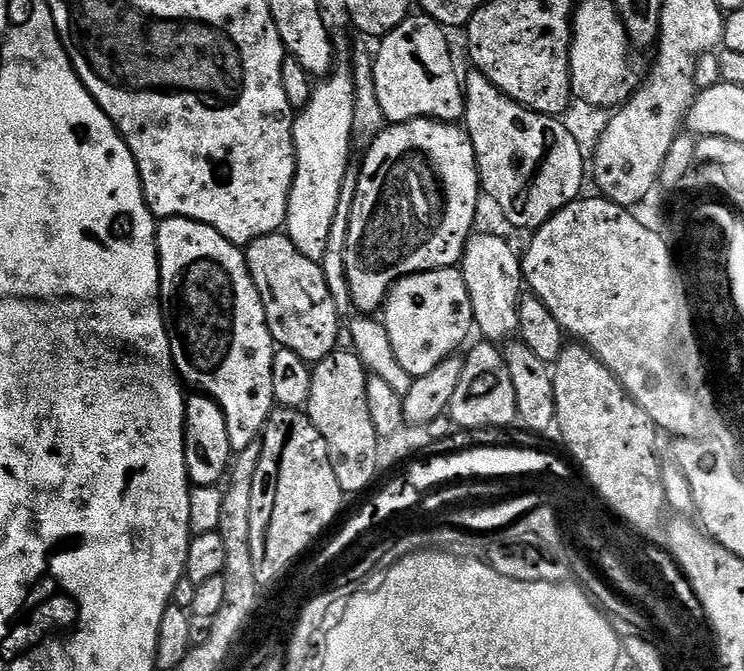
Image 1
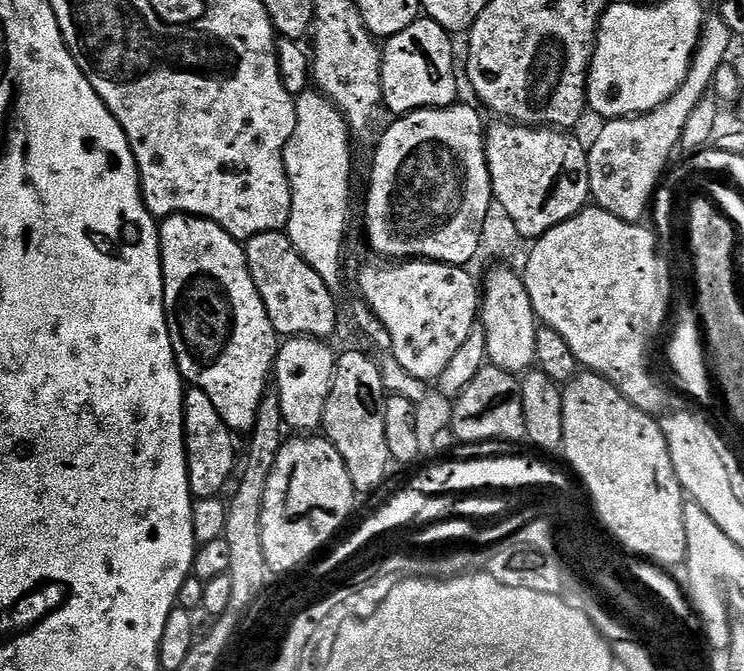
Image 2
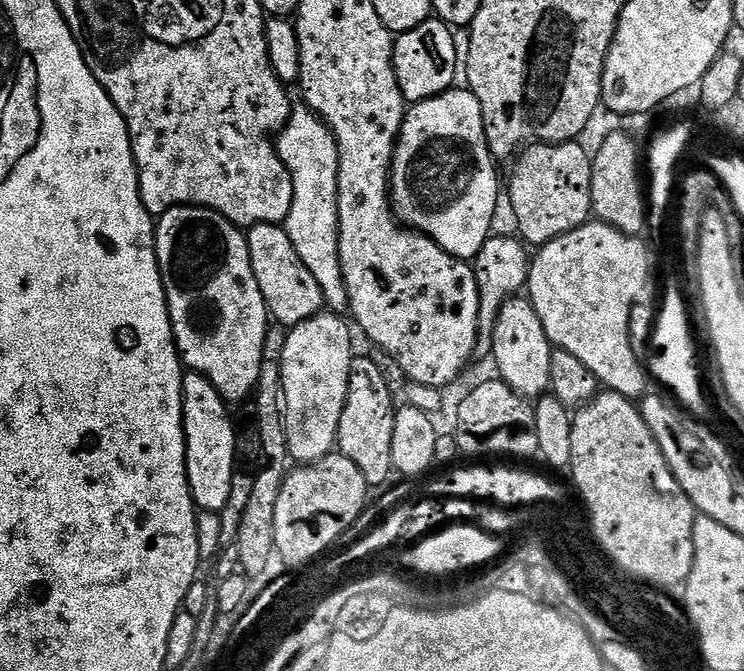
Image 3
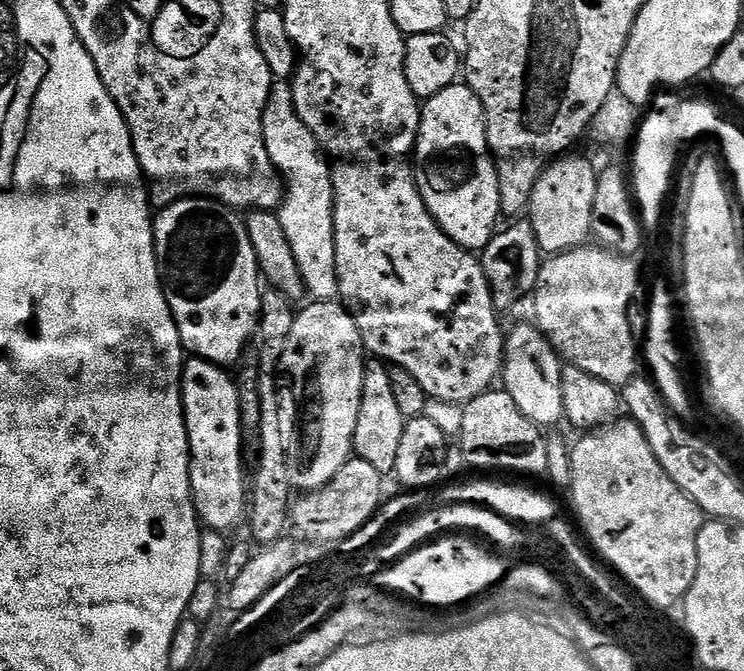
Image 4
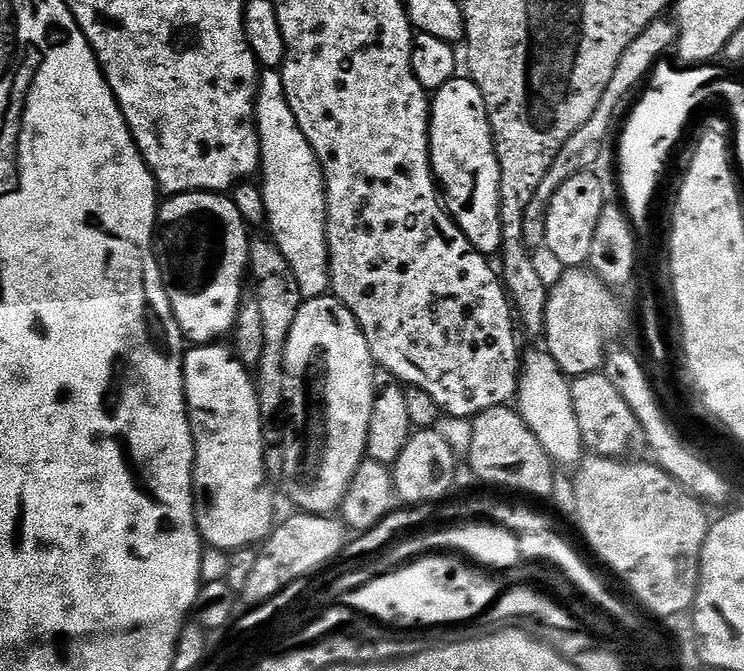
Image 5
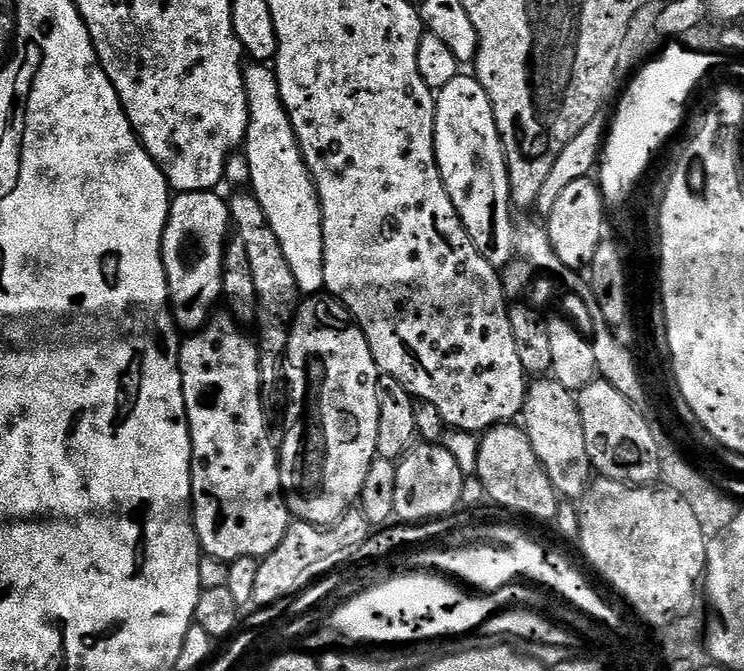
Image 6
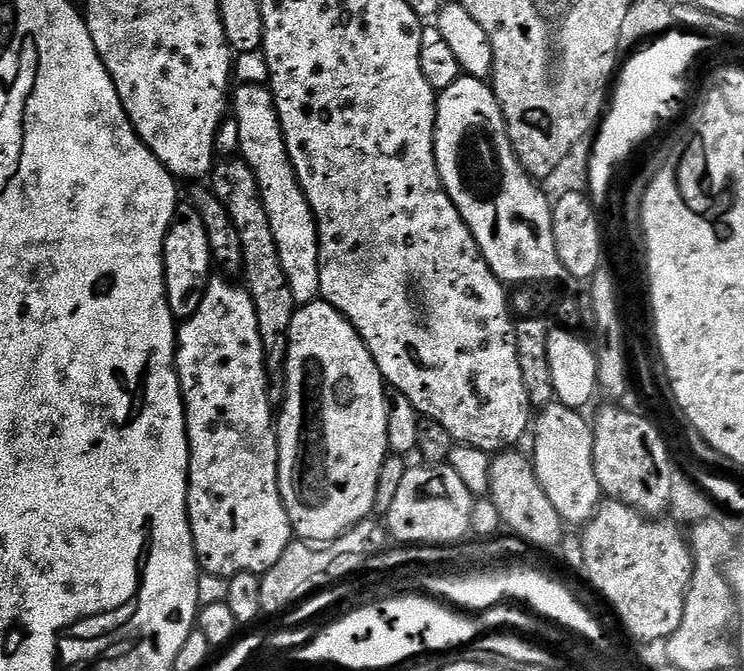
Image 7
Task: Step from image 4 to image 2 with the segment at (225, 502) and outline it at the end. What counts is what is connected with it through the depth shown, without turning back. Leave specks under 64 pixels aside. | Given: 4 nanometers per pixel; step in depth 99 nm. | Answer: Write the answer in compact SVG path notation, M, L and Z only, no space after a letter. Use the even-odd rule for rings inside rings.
M189 387L184 393L184 450L188 453L188 484L193 497L220 496L232 476L236 452L232 449L234 433L214 410L214 402L200 388Z

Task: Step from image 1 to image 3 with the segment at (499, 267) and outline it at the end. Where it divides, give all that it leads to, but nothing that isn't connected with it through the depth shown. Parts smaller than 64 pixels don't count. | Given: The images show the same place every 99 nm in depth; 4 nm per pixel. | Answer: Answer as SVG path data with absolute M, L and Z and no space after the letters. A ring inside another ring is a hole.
M513 298L505 302L494 328L492 354L498 360L501 380L525 398L539 398L549 391L550 358L553 343L542 326L542 318L526 298Z

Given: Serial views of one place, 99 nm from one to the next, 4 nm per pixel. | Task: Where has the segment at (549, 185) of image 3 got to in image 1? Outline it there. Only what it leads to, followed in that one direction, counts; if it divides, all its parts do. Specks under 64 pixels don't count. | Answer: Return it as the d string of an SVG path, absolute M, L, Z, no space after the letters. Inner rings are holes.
M475 70L469 73L462 80L462 124L476 151L482 192L498 201L513 229L538 229L558 210L581 199L585 191L586 160L563 119L529 112L498 90L486 74Z

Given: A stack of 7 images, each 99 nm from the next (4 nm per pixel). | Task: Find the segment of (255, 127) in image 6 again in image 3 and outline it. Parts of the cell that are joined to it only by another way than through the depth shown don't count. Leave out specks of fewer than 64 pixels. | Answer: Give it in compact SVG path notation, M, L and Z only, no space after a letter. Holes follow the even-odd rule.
M303 102L293 103L288 123L275 137L276 152L282 158L294 182L294 202L282 227L287 232L298 258L306 262L306 270L314 274L322 286L322 298L327 311L344 314L349 311L348 291L342 278L338 238L338 146L334 134L316 113Z

